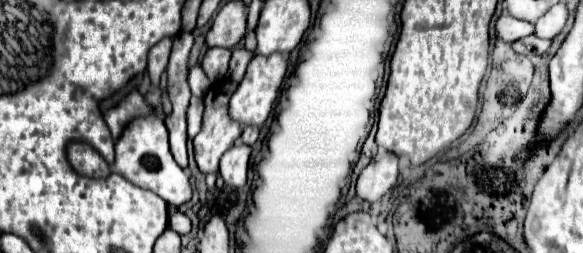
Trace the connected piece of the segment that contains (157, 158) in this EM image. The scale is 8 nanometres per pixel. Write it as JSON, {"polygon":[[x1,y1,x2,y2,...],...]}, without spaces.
{"polygon":[[136,118,126,126,120,140,116,142,114,172,124,176,128,182,150,190,164,198,168,204,182,206,192,198,192,184,188,174,176,164,168,148,168,132,160,118]]}

